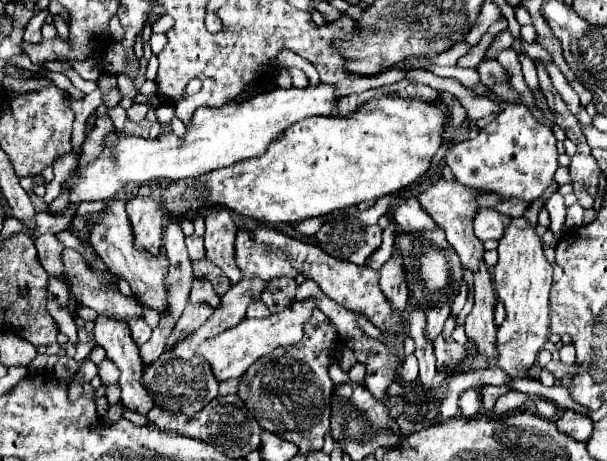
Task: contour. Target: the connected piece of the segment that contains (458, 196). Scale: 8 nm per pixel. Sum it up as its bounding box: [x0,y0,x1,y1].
[417,178,485,272]

